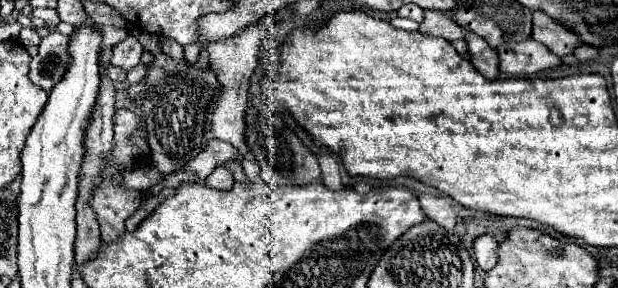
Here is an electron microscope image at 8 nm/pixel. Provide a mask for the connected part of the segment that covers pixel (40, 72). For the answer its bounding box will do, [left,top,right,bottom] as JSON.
[28,30,68,92]

